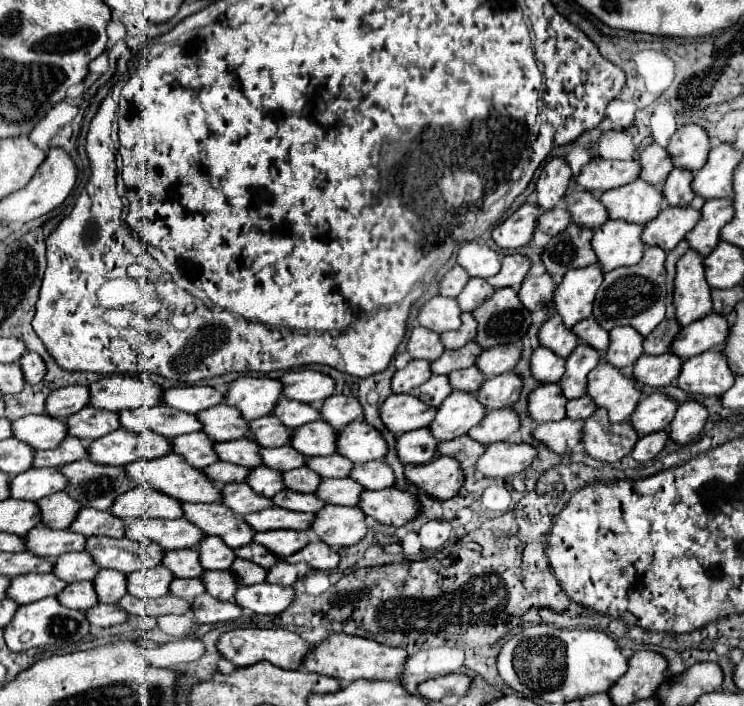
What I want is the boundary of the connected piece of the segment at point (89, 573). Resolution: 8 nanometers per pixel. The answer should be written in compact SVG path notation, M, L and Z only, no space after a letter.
M83 550L83 552L71 552L71 554L59 556L55 560L53 574L65 580L67 584L71 584L79 580L93 580L99 570L101 566L91 558L87 550Z

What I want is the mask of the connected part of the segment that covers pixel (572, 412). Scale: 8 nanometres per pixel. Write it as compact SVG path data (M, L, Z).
M583 396L583 398L577 398L577 400L569 400L567 402L567 416L569 418L587 418L587 416L591 416L595 410L597 410L597 406L591 402L593 398L591 396Z

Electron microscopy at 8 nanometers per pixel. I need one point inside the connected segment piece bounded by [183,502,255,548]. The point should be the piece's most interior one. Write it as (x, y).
(214, 519)

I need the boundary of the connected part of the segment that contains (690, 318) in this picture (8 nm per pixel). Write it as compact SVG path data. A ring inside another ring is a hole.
M689 250L677 264L673 304L683 326L689 326L713 310L711 288L707 288L707 280L703 280L703 256L697 250Z

